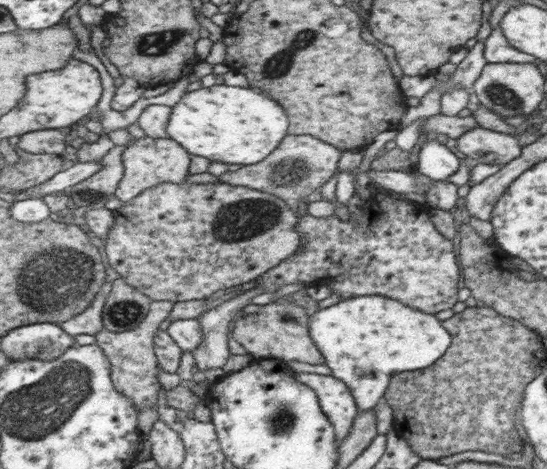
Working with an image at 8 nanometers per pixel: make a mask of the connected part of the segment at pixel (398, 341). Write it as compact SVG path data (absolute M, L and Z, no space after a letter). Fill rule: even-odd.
M366 295L342 299L339 302L318 309L308 321L312 341L320 350L331 376L339 378L351 391L356 399L358 411L372 409L375 404L382 401L393 375L399 372L412 372L421 368L428 368L435 364L445 351L451 347L451 334L441 327L433 315L413 309L404 303L383 295Z

